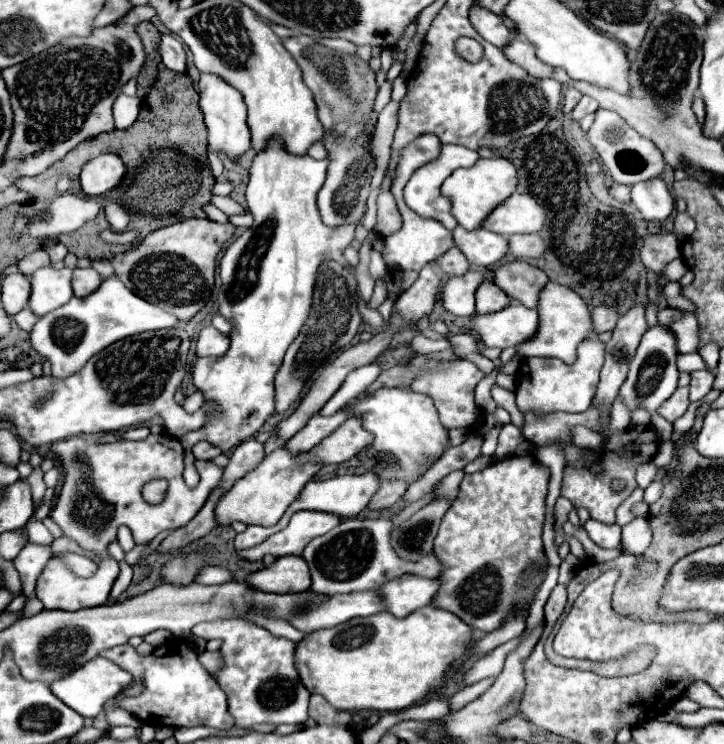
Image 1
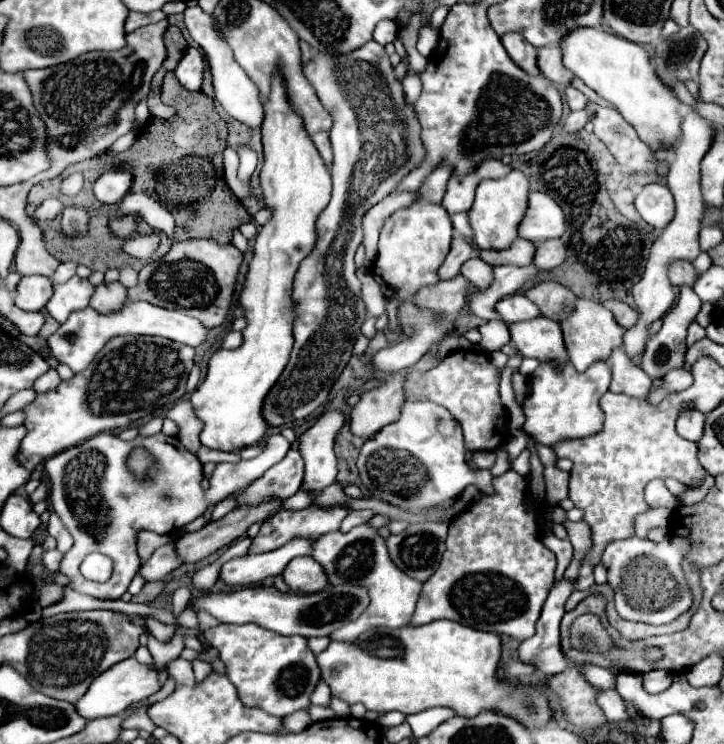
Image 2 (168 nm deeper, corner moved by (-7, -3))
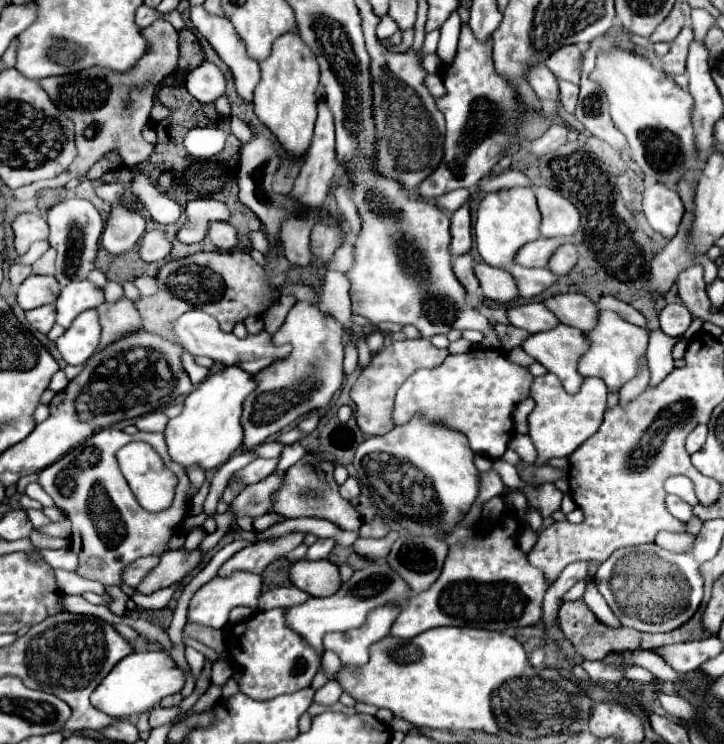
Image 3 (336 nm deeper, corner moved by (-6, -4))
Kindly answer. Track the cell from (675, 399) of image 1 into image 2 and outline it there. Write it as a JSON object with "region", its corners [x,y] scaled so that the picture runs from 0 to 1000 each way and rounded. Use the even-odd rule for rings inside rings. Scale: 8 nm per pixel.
{"region":[[[941,552],[938,563],[935,563],[935,579],[949,593],[965,595],[965,590],[971,587],[971,569],[974,569],[971,555],[965,555],[965,552]]]}

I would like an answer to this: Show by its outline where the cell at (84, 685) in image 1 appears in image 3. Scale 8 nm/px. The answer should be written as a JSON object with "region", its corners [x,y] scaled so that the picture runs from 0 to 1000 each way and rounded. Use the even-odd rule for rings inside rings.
{"region":[[[221,874],[182,876],[180,882],[169,884],[163,895],[157,895],[157,901],[146,909],[146,914],[141,914],[141,919],[124,935],[124,944],[130,946],[133,954],[155,965],[180,965],[221,946],[227,935],[249,930],[251,922],[254,922],[254,906],[232,879]]]}

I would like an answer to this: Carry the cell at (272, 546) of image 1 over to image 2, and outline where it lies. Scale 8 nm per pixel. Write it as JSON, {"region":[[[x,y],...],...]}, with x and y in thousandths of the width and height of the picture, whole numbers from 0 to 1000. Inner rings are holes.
{"region":[[[405,724],[405,730],[396,730],[396,735],[385,735],[385,741],[325,749],[308,759],[305,781],[314,789],[344,789],[369,776],[388,773],[402,751],[427,743],[430,730],[424,730],[424,724]]]}

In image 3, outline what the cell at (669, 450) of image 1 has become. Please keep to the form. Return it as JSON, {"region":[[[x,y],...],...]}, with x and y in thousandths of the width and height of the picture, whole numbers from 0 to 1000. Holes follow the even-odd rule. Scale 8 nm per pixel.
{"region":[[[928,640],[928,642],[923,642],[923,645],[920,645],[920,661],[942,669],[945,675],[950,675],[950,677],[956,677],[956,680],[964,677],[964,669],[959,667],[956,648],[953,648],[948,640]]]}

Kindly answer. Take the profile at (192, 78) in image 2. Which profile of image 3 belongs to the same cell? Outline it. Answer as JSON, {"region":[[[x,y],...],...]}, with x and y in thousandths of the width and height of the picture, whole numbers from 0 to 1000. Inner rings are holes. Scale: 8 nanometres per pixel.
{"region":[[[282,81],[273,91],[268,91],[257,99],[257,121],[273,137],[296,137],[309,126],[312,110],[309,110],[304,91],[298,91],[293,83]]]}

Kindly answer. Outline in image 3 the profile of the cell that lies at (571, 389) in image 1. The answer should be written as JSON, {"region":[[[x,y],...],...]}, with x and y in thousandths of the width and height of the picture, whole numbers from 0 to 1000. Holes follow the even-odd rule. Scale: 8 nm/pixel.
{"region":[[[760,500],[738,508],[732,519],[732,532],[740,540],[740,548],[729,559],[729,570],[732,570],[729,586],[735,589],[743,605],[743,618],[740,618],[743,626],[749,626],[757,616],[787,613],[804,594],[809,594],[815,586],[826,581],[837,548],[837,530],[840,522],[834,511],[826,508],[807,508],[798,530],[793,532],[785,530],[773,519],[773,511]]]}

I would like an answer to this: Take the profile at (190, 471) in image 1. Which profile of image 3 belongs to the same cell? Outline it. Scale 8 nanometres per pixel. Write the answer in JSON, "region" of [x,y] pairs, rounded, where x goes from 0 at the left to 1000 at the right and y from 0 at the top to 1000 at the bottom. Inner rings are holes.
{"region":[[[271,708],[256,719],[254,738],[264,742],[271,738],[278,727],[285,722],[285,716],[279,710]]]}

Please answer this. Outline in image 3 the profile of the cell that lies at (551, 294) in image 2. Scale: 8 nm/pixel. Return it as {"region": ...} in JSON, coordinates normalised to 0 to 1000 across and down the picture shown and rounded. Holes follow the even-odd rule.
{"region":[[[793,392],[768,395],[768,398],[754,401],[751,409],[782,438],[790,438],[790,441],[798,441],[804,446],[812,446],[823,435],[826,414],[807,395],[793,395]]]}

